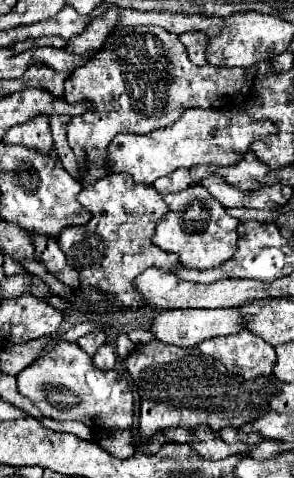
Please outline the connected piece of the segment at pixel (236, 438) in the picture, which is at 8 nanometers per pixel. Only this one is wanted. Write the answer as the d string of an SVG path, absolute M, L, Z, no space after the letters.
M225 427L225 431L221 431L219 433L223 439L225 439L225 443L249 443L249 445L253 445L253 443L261 443L261 441L265 441L265 439L261 439L261 435L245 435L245 433L241 433L239 429L235 429L235 427Z

